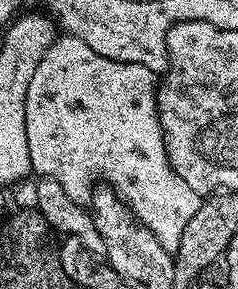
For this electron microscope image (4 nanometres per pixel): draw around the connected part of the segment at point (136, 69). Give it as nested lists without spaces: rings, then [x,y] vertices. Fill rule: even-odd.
[[[69,35],[59,36],[48,47],[47,53],[40,59],[39,66],[36,67],[35,74],[32,75],[32,81],[28,83],[26,125],[30,168],[39,178],[52,178],[52,180],[60,183],[61,187],[64,187],[64,192],[68,199],[81,203],[91,200],[92,194],[96,189],[94,181],[102,180],[100,182],[113,189],[119,200],[130,210],[131,215],[144,227],[148,227],[148,231],[152,231],[152,235],[156,235],[156,239],[160,239],[160,243],[165,249],[171,251],[177,249],[180,237],[184,234],[184,227],[187,226],[192,215],[196,214],[203,198],[195,189],[188,187],[188,183],[184,183],[184,179],[180,179],[170,165],[170,160],[166,154],[165,137],[162,134],[162,124],[158,121],[158,91],[156,88],[155,70],[144,67],[140,63],[124,63],[116,59],[108,59],[104,55],[96,55],[96,51],[92,51],[92,47],[88,47],[88,43],[84,43],[80,38]]]

